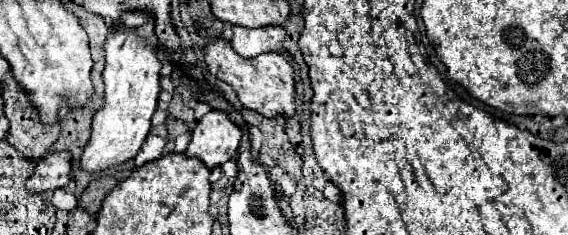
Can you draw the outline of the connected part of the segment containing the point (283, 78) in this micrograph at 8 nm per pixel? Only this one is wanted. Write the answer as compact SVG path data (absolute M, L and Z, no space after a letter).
M218 38L206 46L206 64L210 74L214 74L218 80L228 82L236 90L240 102L246 108L262 114L264 118L278 118L278 116L292 118L296 114L294 68L282 54L266 52L266 54L260 54L258 58L246 60L232 50L228 40Z

